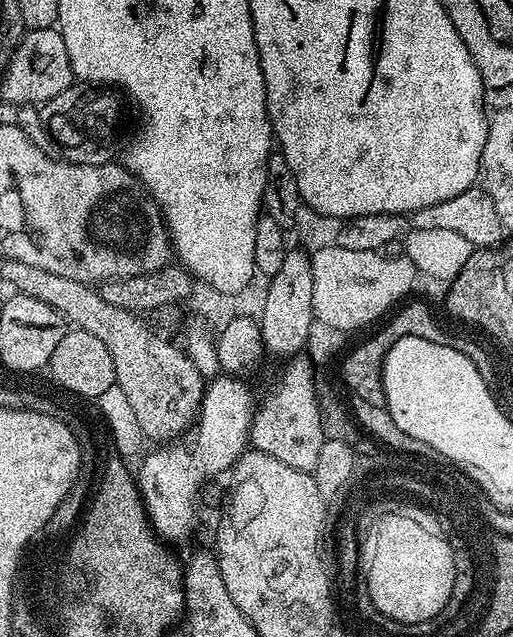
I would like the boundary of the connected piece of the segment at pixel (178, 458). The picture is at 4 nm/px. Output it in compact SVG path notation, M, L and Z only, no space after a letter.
M218 376L206 385L202 396L200 414L196 421L176 440L168 444L158 445L158 450L146 453L140 459L141 467L135 470L137 488L141 491L141 499L145 502L145 511L153 533L166 544L172 542L185 542L197 530L197 501L201 498L201 489L205 482L217 478L221 473L232 471L237 459L245 453L250 445L249 429L253 423L255 397L249 391L247 383L241 376Z

